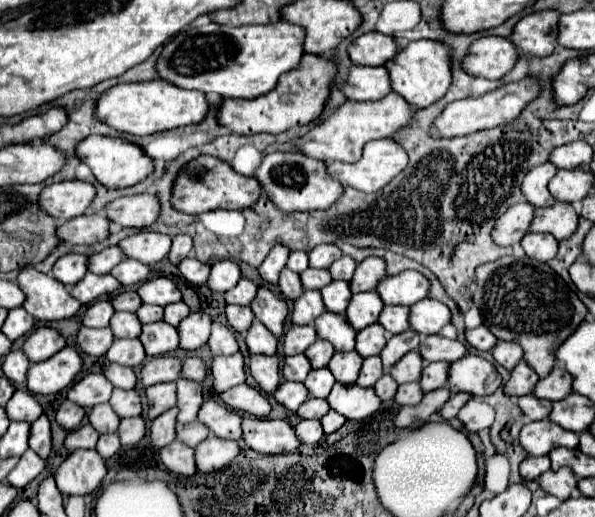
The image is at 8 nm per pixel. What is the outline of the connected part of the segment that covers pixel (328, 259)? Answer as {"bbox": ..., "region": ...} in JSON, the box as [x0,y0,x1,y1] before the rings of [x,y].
{"bbox":[308,244,342,268],"region":[[[320,244],[314,250],[310,250],[308,256],[310,256],[312,268],[328,268],[334,260],[338,260],[342,256],[342,252],[334,244]]]}

